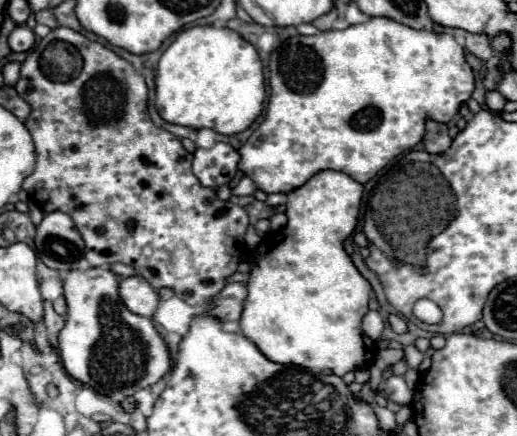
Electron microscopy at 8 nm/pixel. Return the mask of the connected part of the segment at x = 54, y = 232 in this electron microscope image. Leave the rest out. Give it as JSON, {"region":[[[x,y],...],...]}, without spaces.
{"region":[[[63,212],[45,214],[37,226],[35,246],[41,262],[61,272],[79,268],[79,260],[83,258],[85,250],[75,222],[71,222],[71,218]]]}

